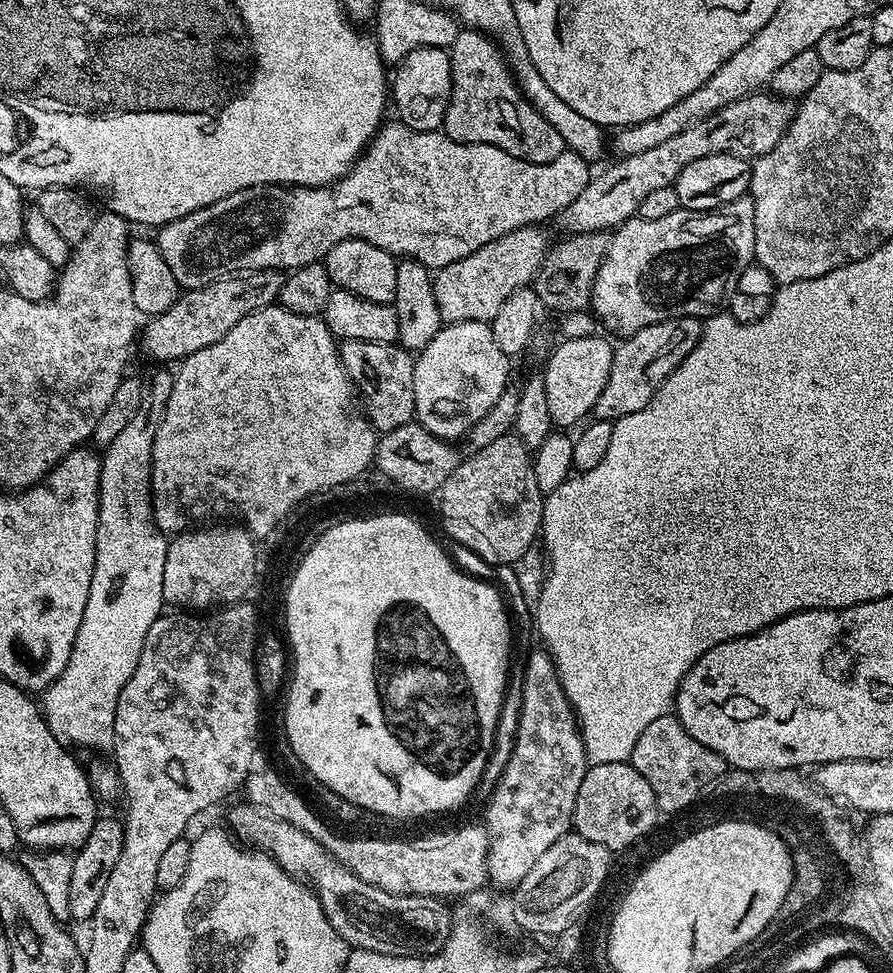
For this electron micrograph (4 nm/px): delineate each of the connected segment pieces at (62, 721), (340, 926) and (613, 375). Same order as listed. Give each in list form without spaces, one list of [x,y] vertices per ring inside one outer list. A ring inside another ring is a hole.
[[[171,371],[153,374],[152,385],[147,385],[138,414],[134,414],[118,438],[114,438],[114,442],[103,449],[96,565],[94,578],[90,582],[90,598],[86,598],[86,614],[82,614],[82,626],[78,626],[78,638],[74,638],[74,650],[70,650],[70,662],[66,662],[66,670],[62,670],[59,678],[42,696],[44,721],[53,734],[61,742],[77,744],[80,748],[93,748],[96,752],[112,747],[118,694],[122,694],[122,686],[130,682],[134,666],[138,666],[138,658],[142,654],[146,634],[150,634],[150,626],[154,626],[166,608],[162,594],[162,570],[166,570],[170,540],[156,525],[156,514],[152,510],[152,455],[156,431],[164,417],[164,404],[170,398],[172,377]]]
[[[241,802],[229,814],[228,824],[227,827],[230,829],[231,835],[240,842],[248,842],[244,840],[251,838],[253,828],[257,838],[265,844],[261,845],[266,849],[268,855],[278,862],[278,866],[282,866],[282,870],[286,870],[286,874],[307,884],[316,893],[330,926],[334,926],[338,935],[352,948],[365,948],[374,950],[378,954],[390,954],[391,956],[426,956],[440,951],[440,947],[443,946],[444,940],[448,936],[450,920],[444,917],[445,901],[441,897],[399,896],[390,894],[378,886],[370,886],[370,882],[362,882],[362,878],[358,878],[358,874],[354,874],[346,866],[342,866],[342,862],[338,862],[318,842],[310,838],[310,835],[298,830],[297,826],[292,826],[290,822],[273,819],[272,816],[257,810],[247,802]]]
[[[683,316],[670,318],[666,322],[658,322],[654,326],[646,326],[646,330],[638,330],[632,336],[625,336],[615,345],[610,366],[610,378],[606,378],[606,386],[602,386],[602,394],[598,394],[598,402],[594,409],[597,420],[618,421],[626,418],[626,414],[634,414],[642,410],[654,398],[654,394],[670,378],[670,374],[698,346],[702,324],[697,317]]]

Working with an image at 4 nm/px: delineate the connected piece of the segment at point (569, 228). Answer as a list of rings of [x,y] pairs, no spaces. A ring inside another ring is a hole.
[[[764,90],[730,102],[714,114],[694,122],[682,130],[682,134],[674,134],[674,138],[661,142],[643,154],[617,159],[617,164],[602,169],[597,176],[595,173],[582,194],[578,194],[574,202],[570,202],[555,216],[554,224],[561,228],[561,233],[570,236],[615,230],[639,213],[642,201],[651,192],[675,184],[678,174],[682,174],[682,170],[686,170],[686,166],[697,158],[710,158],[710,154],[730,154],[754,162],[762,154],[774,150],[782,134],[786,134],[793,115],[793,101]]]

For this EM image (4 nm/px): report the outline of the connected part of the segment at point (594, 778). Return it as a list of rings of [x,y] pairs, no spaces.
[[[602,762],[592,764],[582,779],[571,827],[575,835],[617,854],[623,848],[630,847],[635,840],[642,839],[655,826],[656,816],[658,809],[654,790],[650,790],[650,782],[646,782],[646,778],[634,770],[631,762]]]

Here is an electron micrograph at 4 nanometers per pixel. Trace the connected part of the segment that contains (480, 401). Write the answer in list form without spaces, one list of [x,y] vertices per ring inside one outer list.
[[[467,320],[457,324],[445,323],[434,334],[434,342],[430,342],[415,357],[414,366],[414,406],[415,419],[426,430],[449,442],[467,437],[472,428],[498,402],[504,388],[509,387],[508,364],[510,358],[494,340],[491,323],[483,320]]]

